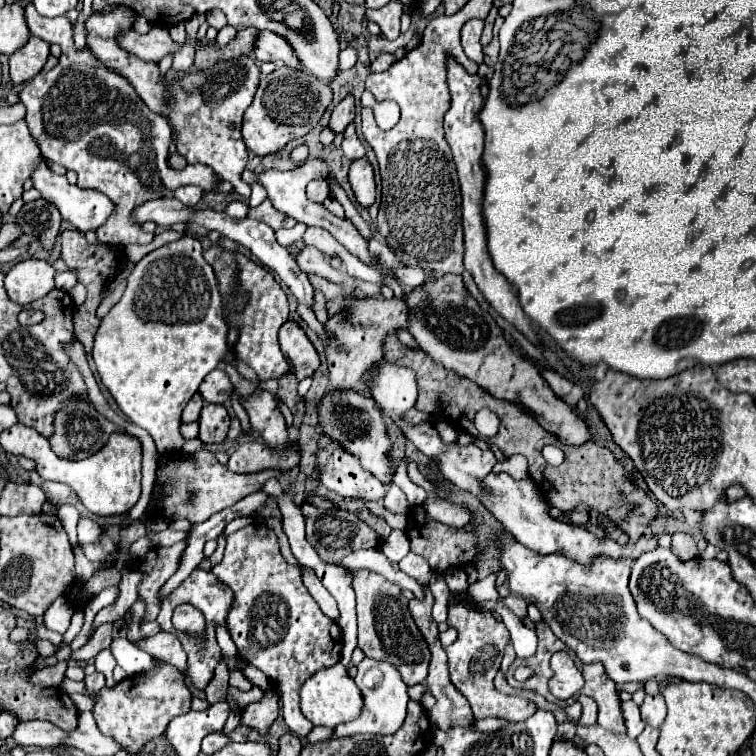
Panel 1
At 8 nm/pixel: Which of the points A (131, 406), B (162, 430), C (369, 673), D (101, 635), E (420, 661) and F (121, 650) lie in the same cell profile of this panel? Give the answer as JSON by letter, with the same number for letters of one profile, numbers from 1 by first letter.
{"A":1,"B":1,"C":2,"D":3,"E":4,"F":5}

